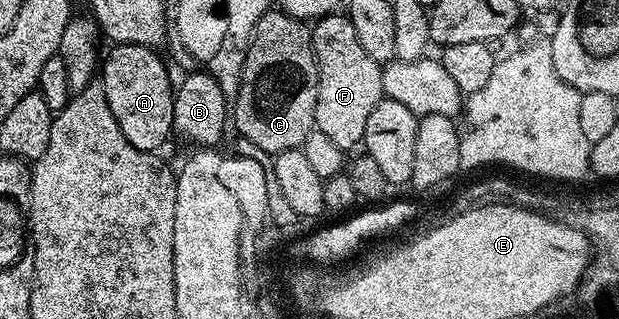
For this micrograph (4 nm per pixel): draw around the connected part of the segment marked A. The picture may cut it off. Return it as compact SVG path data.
M118 44L110 47L111 55L104 57L101 62L101 81L103 84L103 91L105 92L105 100L109 100L109 108L113 112L113 116L117 120L117 124L121 128L121 132L125 132L125 140L129 140L129 144L133 144L133 148L141 148L142 150L149 150L152 152L158 151L159 145L166 140L167 137L172 137L175 121L173 120L173 104L175 103L175 90L173 89L173 82L171 86L171 78L167 75L167 66L158 58L156 51L150 46L120 46Z

